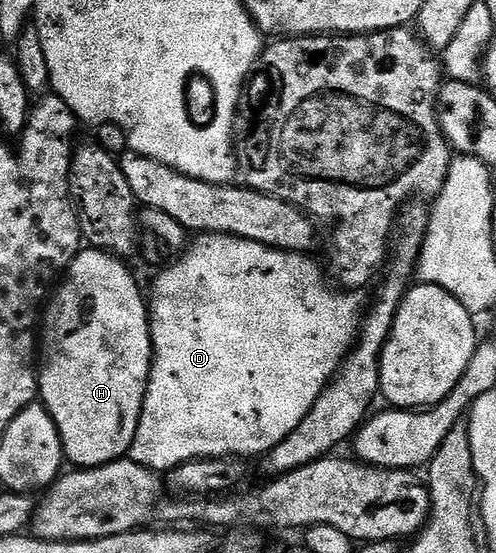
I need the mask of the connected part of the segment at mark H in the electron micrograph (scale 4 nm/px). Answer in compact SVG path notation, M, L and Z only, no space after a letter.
M91 246L85 247L77 252L72 263L68 265L66 275L59 281L54 295L47 301L42 312L42 363L38 368L38 396L46 411L54 418L54 426L58 426L58 434L62 438L67 463L80 470L97 468L103 464L109 464L111 460L119 460L129 455L142 414L144 392L148 389L148 375L152 369L150 308L146 303L145 293L144 296L140 293L140 288L136 285L131 270L124 264L127 263L119 256L112 256L108 252L101 252L100 249Z

